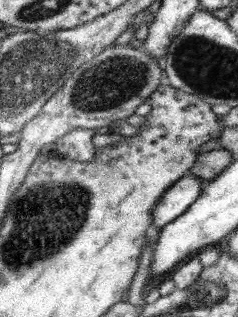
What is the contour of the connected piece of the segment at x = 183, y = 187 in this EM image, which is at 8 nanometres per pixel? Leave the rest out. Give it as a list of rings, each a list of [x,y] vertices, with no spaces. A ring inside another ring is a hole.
[[[189,173],[179,181],[175,181],[174,185],[167,188],[163,197],[157,201],[157,205],[151,211],[153,227],[155,225],[157,229],[165,228],[167,224],[173,223],[176,217],[183,215],[201,195],[201,185],[203,185],[203,180]]]

